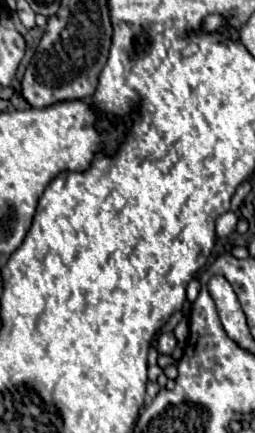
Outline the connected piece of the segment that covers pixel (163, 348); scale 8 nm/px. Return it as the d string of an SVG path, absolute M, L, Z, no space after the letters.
M172 332L162 334L158 338L158 354L172 354L174 346L176 346L176 336Z

